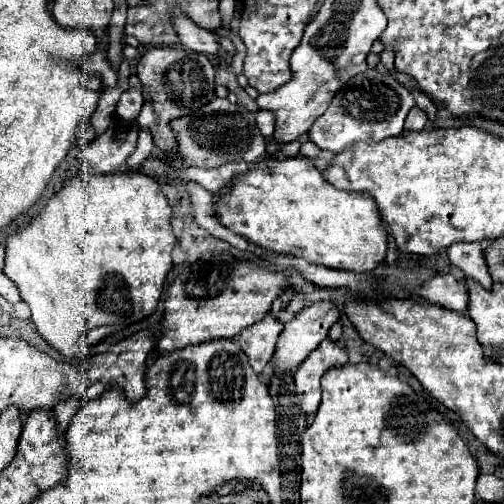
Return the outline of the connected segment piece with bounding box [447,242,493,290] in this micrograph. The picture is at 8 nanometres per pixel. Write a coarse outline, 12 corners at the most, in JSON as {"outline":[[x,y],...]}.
{"outline":[[457,242],[447,248],[455,270],[491,290],[483,244]]}

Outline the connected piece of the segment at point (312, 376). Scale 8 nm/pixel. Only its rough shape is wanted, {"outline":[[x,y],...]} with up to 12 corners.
{"outline":[[325,338],[295,372],[303,412],[321,400],[319,380],[347,362],[347,350]]}

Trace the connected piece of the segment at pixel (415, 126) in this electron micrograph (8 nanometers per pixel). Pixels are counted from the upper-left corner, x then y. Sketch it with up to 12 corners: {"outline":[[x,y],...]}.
{"outline":[[413,108],[405,118],[407,130],[423,130],[427,114]]}

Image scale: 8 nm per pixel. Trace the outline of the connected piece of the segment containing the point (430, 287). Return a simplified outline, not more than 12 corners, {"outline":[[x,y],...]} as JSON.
{"outline":[[453,274],[431,278],[415,294],[467,314],[467,288]]}

